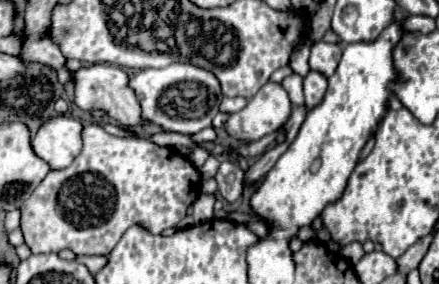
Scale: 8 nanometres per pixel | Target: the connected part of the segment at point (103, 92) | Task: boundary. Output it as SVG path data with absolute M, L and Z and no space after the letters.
M106 63L82 65L74 73L74 103L82 111L102 109L110 119L118 121L126 129L148 125L148 121L142 119L140 103L138 103L134 91L128 87L128 73L122 67L114 67L114 65L106 65Z

